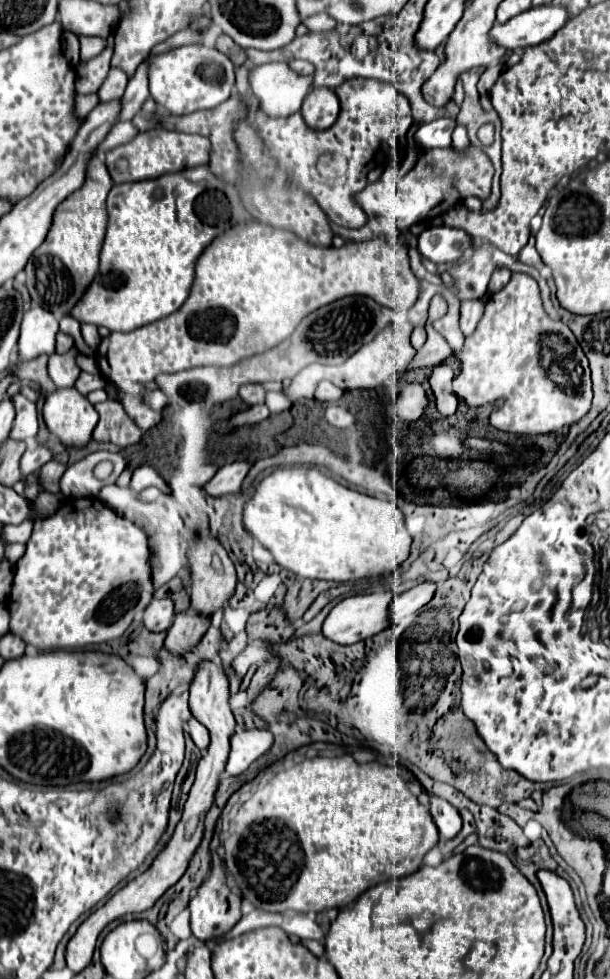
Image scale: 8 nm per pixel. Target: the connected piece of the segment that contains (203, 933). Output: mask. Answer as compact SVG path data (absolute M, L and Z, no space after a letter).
M213 865L209 879L189 901L193 935L205 943L225 935L241 919L239 907L241 897L227 889L223 867Z

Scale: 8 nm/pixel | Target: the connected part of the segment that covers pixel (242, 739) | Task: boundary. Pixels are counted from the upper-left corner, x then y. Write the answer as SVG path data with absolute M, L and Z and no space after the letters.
M237 729L237 733L231 737L231 753L227 759L225 773L241 775L253 761L257 761L265 751L269 751L271 745L273 735L267 729Z

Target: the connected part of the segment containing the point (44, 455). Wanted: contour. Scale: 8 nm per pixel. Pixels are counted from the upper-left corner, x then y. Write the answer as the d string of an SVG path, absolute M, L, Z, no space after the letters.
M37 445L31 451L27 449L23 459L21 459L21 473L23 473L23 477L27 477L33 471L39 471L51 459L53 459L53 453L45 445Z

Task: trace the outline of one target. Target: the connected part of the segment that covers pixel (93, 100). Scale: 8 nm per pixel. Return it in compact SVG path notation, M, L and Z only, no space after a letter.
M96 93L93 94L77 94L75 99L75 107L77 107L77 115L86 117L89 112L99 104Z

